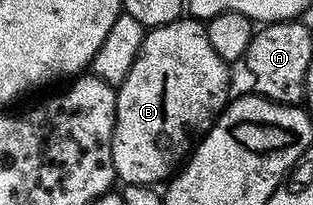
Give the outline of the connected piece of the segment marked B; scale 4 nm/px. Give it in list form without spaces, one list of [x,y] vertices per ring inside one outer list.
[[[179,18],[145,33],[127,77],[116,88],[118,109],[112,134],[112,162],[114,175],[123,185],[158,186],[161,180],[169,181],[179,171],[191,151],[192,141],[205,133],[231,99],[230,68],[231,65],[212,50],[206,25],[199,19]]]

